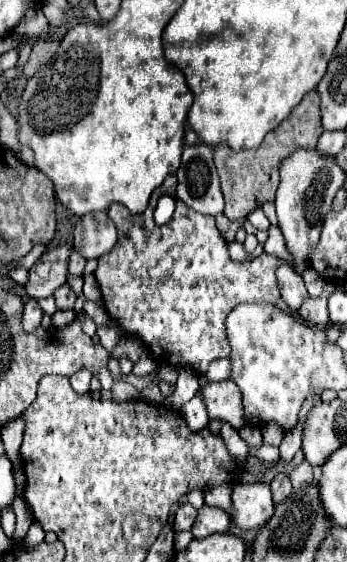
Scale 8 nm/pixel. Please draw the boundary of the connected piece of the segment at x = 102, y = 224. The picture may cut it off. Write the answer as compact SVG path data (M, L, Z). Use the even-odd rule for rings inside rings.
M88 213L74 227L74 249L86 259L106 255L118 243L118 231L108 213Z

